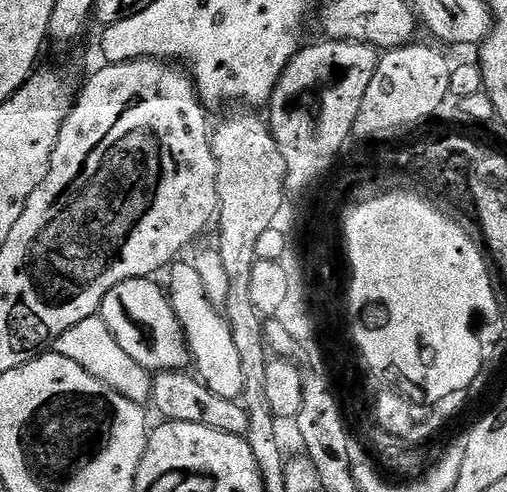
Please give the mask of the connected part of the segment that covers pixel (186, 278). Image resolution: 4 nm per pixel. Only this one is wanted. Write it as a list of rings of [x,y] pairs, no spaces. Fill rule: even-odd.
[[[188,261],[179,263],[171,268],[173,271],[168,283],[166,282],[166,294],[180,327],[184,330],[184,340],[188,343],[188,354],[194,367],[196,363],[195,374],[199,381],[208,387],[210,393],[230,400],[239,400],[244,393],[242,361],[238,358],[238,345],[234,345],[228,320],[207,299],[202,280],[195,272],[193,264]]]

